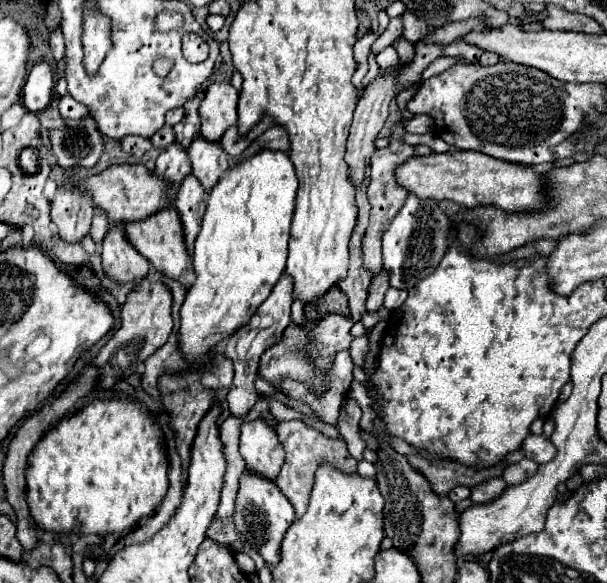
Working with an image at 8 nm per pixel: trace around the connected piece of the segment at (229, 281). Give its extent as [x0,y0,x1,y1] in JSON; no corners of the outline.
[180,148,298,362]

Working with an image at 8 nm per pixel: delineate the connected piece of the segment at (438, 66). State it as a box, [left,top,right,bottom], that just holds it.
[422,58,468,80]

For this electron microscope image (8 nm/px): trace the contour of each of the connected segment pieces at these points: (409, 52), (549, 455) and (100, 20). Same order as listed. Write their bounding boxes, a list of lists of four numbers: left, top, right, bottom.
[[394,38,414,60],[522,434,556,464],[84,6,112,72]]

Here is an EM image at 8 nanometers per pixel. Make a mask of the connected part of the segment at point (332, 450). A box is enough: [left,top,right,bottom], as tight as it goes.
[276,420,358,516]

